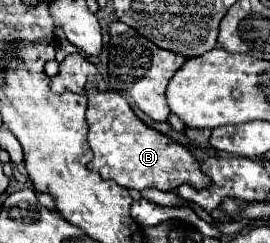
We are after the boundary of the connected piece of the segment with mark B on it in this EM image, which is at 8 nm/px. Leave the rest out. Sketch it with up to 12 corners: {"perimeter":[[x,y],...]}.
{"perimeter":[[88,85],[90,171],[174,191],[210,179],[128,101]]}

